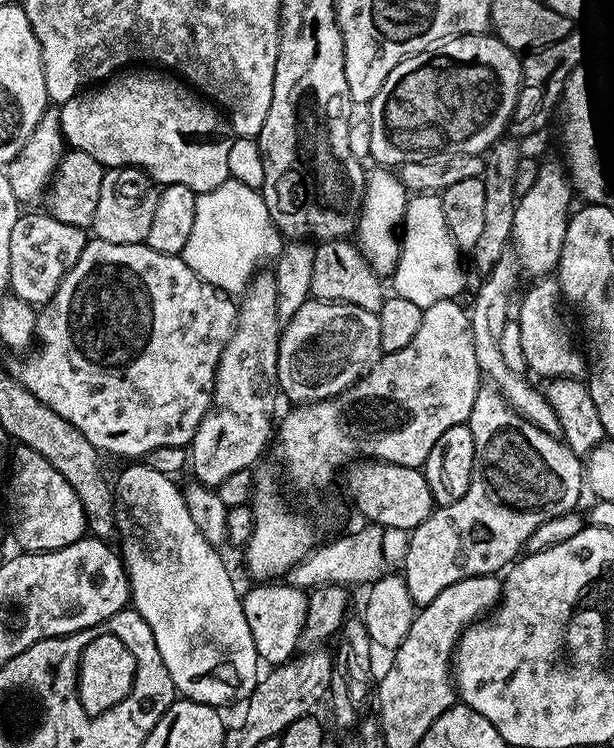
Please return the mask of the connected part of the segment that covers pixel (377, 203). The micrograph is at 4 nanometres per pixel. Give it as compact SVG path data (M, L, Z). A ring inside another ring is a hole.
M384 166L375 170L377 172L367 173L364 182L364 205L360 208L360 220L356 224L354 240L368 265L382 278L388 278L398 266L402 225L408 209L410 193L395 171Z

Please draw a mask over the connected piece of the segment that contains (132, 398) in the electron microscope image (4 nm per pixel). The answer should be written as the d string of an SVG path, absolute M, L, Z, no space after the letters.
M89 239L88 245L82 250L78 262L70 266L66 278L58 286L58 290L47 304L39 309L36 317L36 340L38 343L16 365L11 365L12 377L38 402L46 402L54 414L62 414L70 426L77 428L101 453L109 452L112 456L132 456L128 458L142 458L150 450L158 450L158 446L178 446L183 448L191 445L194 434L206 414L206 410L212 404L212 391L216 385L216 371L222 350L226 350L226 342L230 342L232 331L236 325L237 301L229 293L220 288L215 288L210 282L206 282L184 260L183 255L171 256L170 254L158 254L148 243L119 244L118 242L106 242L105 240Z

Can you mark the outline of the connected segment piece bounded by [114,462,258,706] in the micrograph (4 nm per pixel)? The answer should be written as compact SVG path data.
M132 462L129 468L124 468L120 472L120 477L114 480L114 500L118 505L119 515L116 517L116 527L119 535L124 535L124 541L118 544L118 551L124 562L124 569L128 575L128 591L130 593L130 604L136 613L146 622L146 626L150 626L150 630L154 634L154 642L158 646L158 654L162 654L162 662L166 666L166 670L172 677L177 693L181 697L193 700L199 704L211 704L213 706L232 706L235 700L244 702L248 696L254 691L258 681L258 673L256 674L256 664L258 665L258 657L256 647L254 646L254 638L250 635L250 625L246 622L246 614L244 613L244 601L241 593L236 593L236 584L232 581L232 576L228 573L228 568L224 565L224 560L219 556L217 545L208 544L206 538L202 538L198 526L194 526L194 518L190 518L190 510L184 501L184 494L181 485L166 474L158 474L158 470L154 470L149 464L143 462Z

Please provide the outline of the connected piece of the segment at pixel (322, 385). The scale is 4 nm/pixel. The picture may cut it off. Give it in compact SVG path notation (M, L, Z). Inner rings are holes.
M309 298L280 333L276 379L279 391L293 405L334 398L379 362L381 346L377 313L362 310L362 306Z

